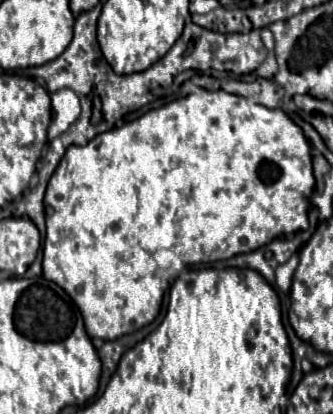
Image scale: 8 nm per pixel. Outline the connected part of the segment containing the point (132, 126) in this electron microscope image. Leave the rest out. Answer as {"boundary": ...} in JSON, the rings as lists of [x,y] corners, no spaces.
{"boundary":[[[197,89],[195,93],[175,99],[159,109],[153,109],[145,113],[143,117],[127,122],[119,128],[99,133],[93,141],[89,141],[83,147],[71,145],[67,149],[65,157],[55,169],[45,191],[47,235],[43,243],[43,277],[61,285],[61,289],[65,289],[69,297],[73,297],[73,303],[81,309],[89,338],[99,337],[90,338],[99,355],[99,349],[103,347],[105,341],[117,341],[119,337],[133,335],[133,331],[149,325],[159,315],[165,291],[169,291],[170,297],[171,283],[175,281],[179,273],[178,277],[181,277],[183,273],[189,271],[190,266],[187,266],[189,263],[197,265],[197,263],[213,263],[213,261],[229,259],[233,255],[259,249],[261,245],[267,245],[269,241],[281,235],[308,229],[308,211],[313,187],[315,187],[315,179],[313,179],[313,167],[311,167],[311,147],[301,127],[297,127],[281,109],[267,109],[259,103],[252,103],[241,95],[227,93],[223,89],[217,91]]]}

